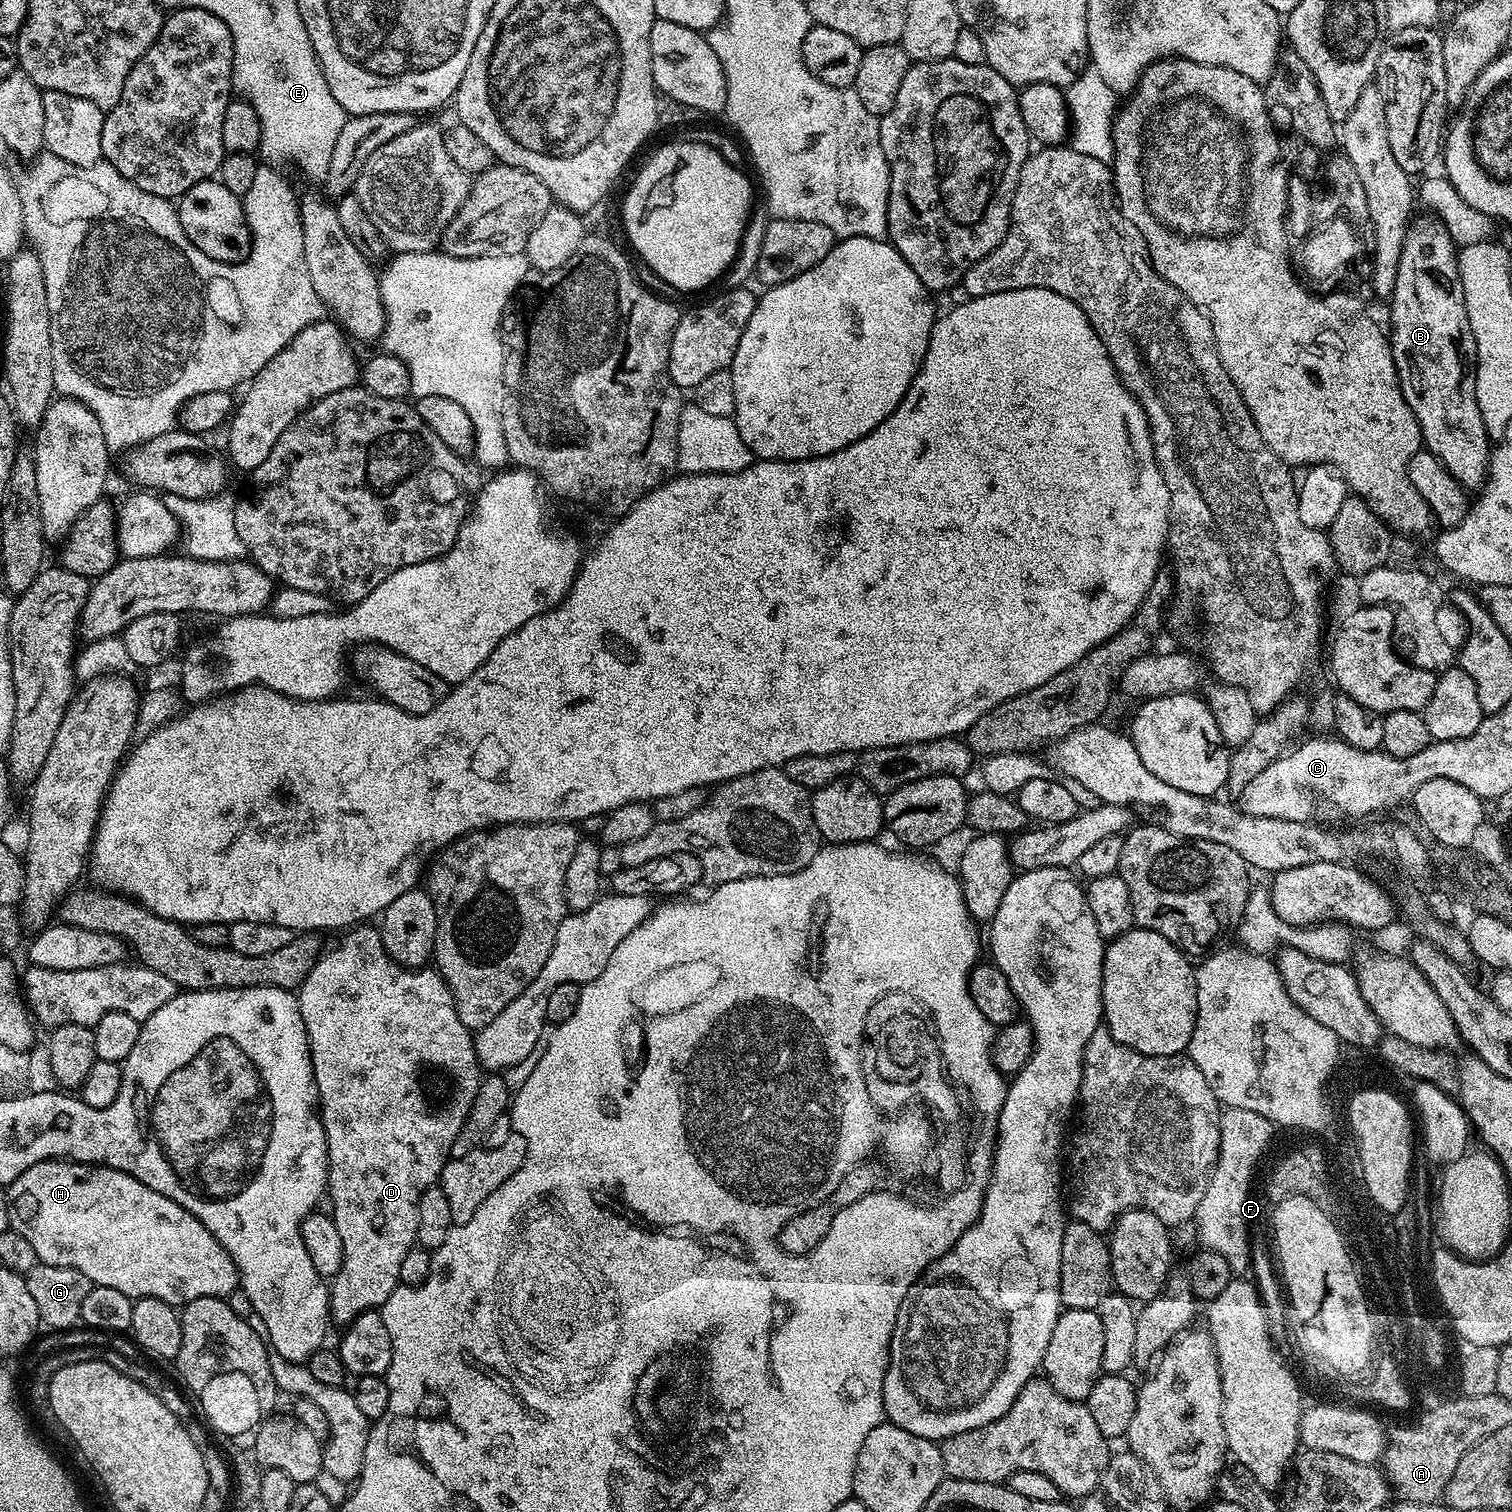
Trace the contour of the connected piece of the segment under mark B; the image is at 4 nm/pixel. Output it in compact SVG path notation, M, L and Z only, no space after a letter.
M1435 215L1418 216L1408 225L1398 264L1398 278L1390 297L1390 339L1394 366L1398 370L1402 394L1414 418L1420 423L1423 447L1434 453L1465 489L1479 489L1488 475L1490 437L1482 422L1482 410L1478 410L1476 343L1470 330L1470 318L1466 314L1466 298L1462 290L1458 263L1458 245L1452 240L1443 222Z

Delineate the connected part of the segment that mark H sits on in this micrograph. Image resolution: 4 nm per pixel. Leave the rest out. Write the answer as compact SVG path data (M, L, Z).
M47 1160L26 1169L15 1182L7 1185L6 1192L8 1192L6 1203L11 1231L24 1233L26 1242L30 1242L30 1246L34 1246L34 1254L41 1264L73 1268L86 1274L86 1278L90 1278L93 1285L114 1286L114 1290L122 1290L122 1294L133 1298L141 1296L162 1298L162 1302L173 1306L183 1306L195 1300L227 1298L232 1291L238 1288L238 1273L234 1262L225 1248L218 1241L212 1239L210 1230L206 1230L206 1226L202 1226L198 1222L198 1218L194 1218L194 1214L190 1214L182 1206L178 1206L178 1202L158 1194L158 1190L145 1188L142 1182L138 1182L138 1178L134 1178L130 1174L119 1172L113 1168L102 1168L95 1164L76 1164L72 1160Z

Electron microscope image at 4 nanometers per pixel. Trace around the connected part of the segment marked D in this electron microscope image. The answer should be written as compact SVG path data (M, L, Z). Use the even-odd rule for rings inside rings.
M356 926L351 930L345 931L344 936L340 940L340 944L336 944L332 949L321 954L316 964L306 974L306 978L295 993L295 1000L300 1007L302 1014L302 1022L306 1026L306 1034L308 1035L308 1049L312 1055L312 1069L314 1070L314 1082L316 1083L316 1099L318 1101L318 1111L320 1113L320 1120L324 1124L324 1136L328 1139L328 1187L327 1191L332 1198L334 1198L334 1208L330 1213L334 1226L338 1226L338 1234L342 1237L342 1270L338 1270L336 1276L331 1277L330 1291L328 1294L328 1310L333 1321L336 1320L340 1326L347 1326L351 1320L358 1318L358 1314L363 1312L370 1312L379 1310L386 1302L386 1298L390 1298L390 1294L400 1284L400 1267L406 1258L406 1254L416 1244L416 1231L418 1230L418 1210L416 1203L422 1198L422 1194L427 1188L433 1187L439 1181L442 1170L444 1169L446 1158L452 1155L452 1143L454 1138L458 1138L458 1130L462 1130L462 1122L466 1122L466 1114L470 1114L470 1106L474 1102L474 1094L478 1094L478 1086L482 1079L482 1069L480 1060L476 1056L476 1042L473 1033L462 1022L462 1018L458 1018L458 1010L454 1006L454 998L452 992L448 988L448 983L441 978L440 973L436 971L435 967L425 966L418 969L404 968L401 964L395 964L386 954L386 950L382 946L382 938L380 937L379 927L376 926Z

